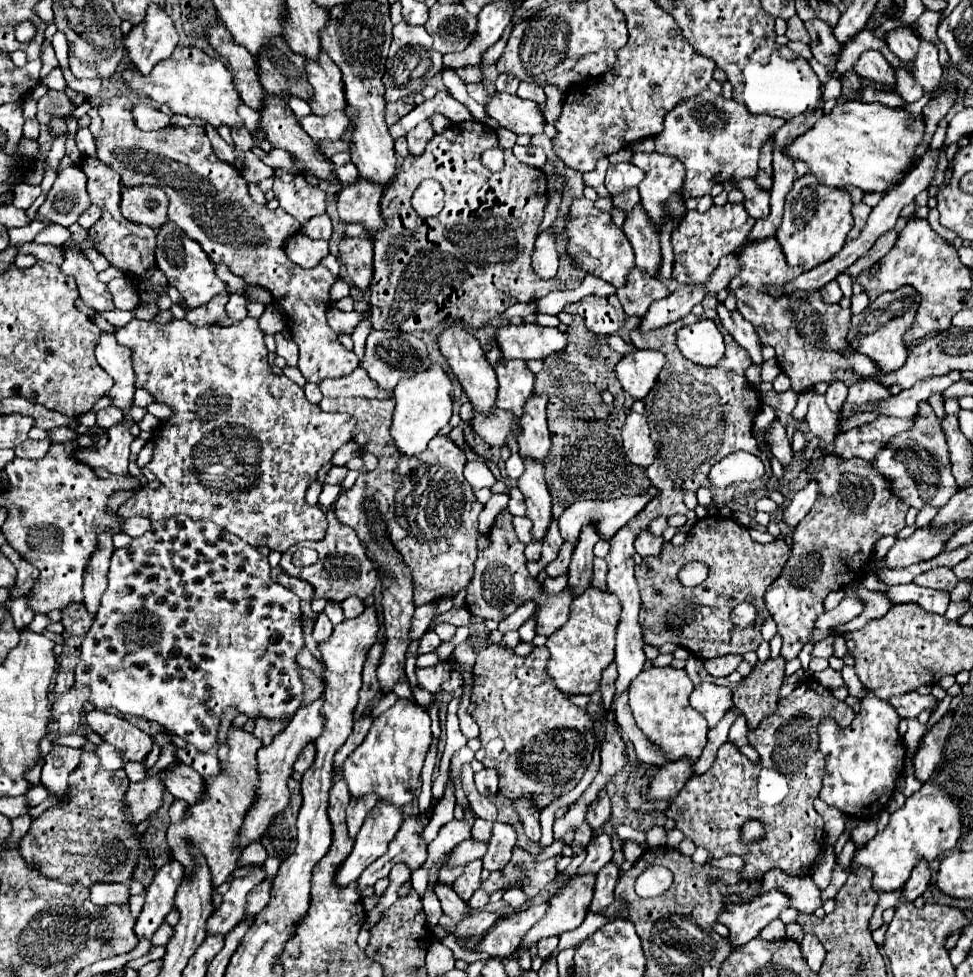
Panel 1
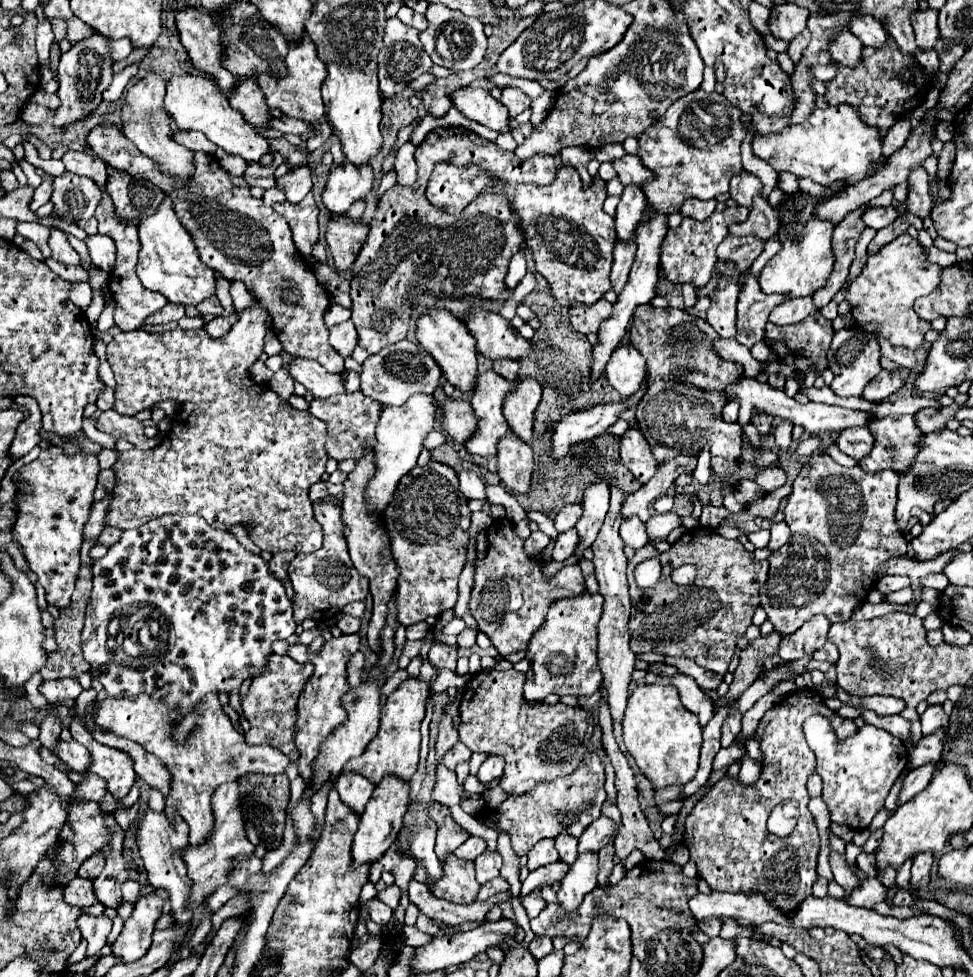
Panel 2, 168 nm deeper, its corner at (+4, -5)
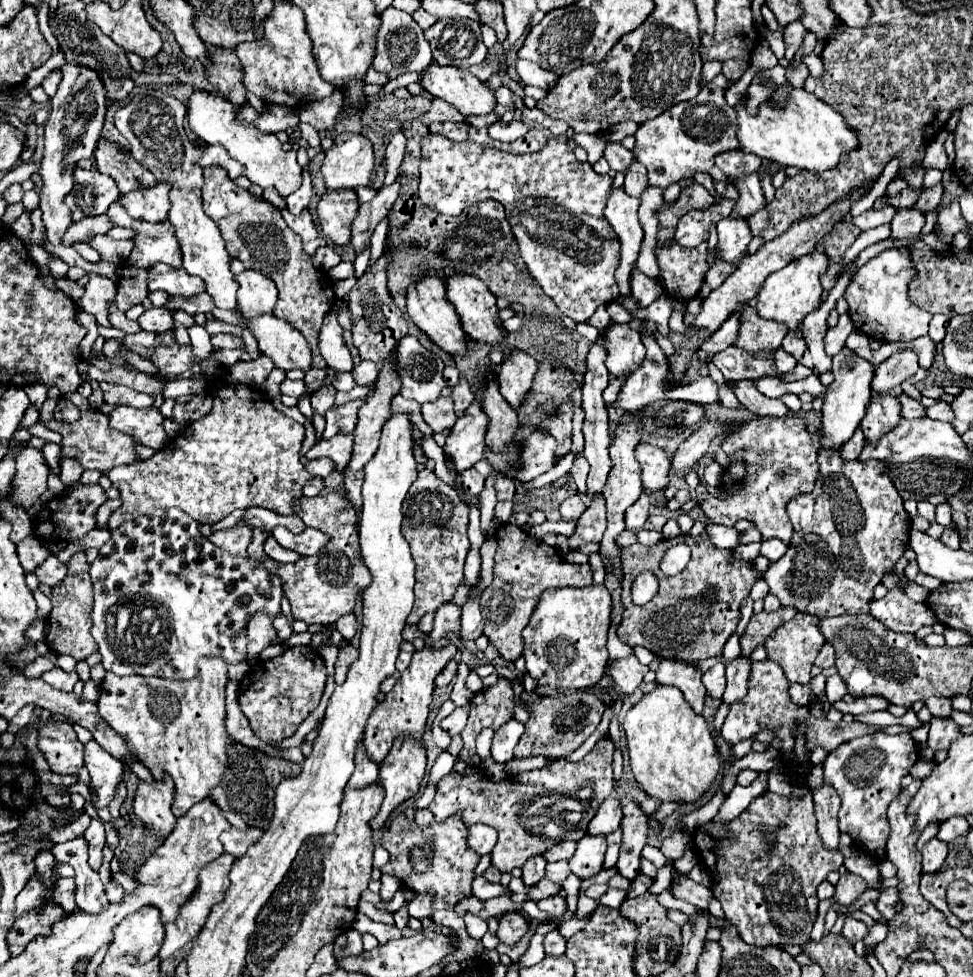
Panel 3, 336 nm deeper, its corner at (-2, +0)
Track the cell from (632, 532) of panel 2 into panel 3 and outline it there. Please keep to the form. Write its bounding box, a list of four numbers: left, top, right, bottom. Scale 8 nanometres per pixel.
[625,493,651,531]

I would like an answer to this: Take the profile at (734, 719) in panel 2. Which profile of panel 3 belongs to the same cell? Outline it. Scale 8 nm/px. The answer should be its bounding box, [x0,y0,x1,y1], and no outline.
[723,657,751,705]

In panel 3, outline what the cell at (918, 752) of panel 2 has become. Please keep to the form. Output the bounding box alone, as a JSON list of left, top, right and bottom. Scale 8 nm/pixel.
[911,759,937,779]

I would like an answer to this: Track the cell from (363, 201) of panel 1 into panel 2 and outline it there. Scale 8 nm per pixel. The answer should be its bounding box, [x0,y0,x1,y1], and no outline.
[321,160,373,214]

